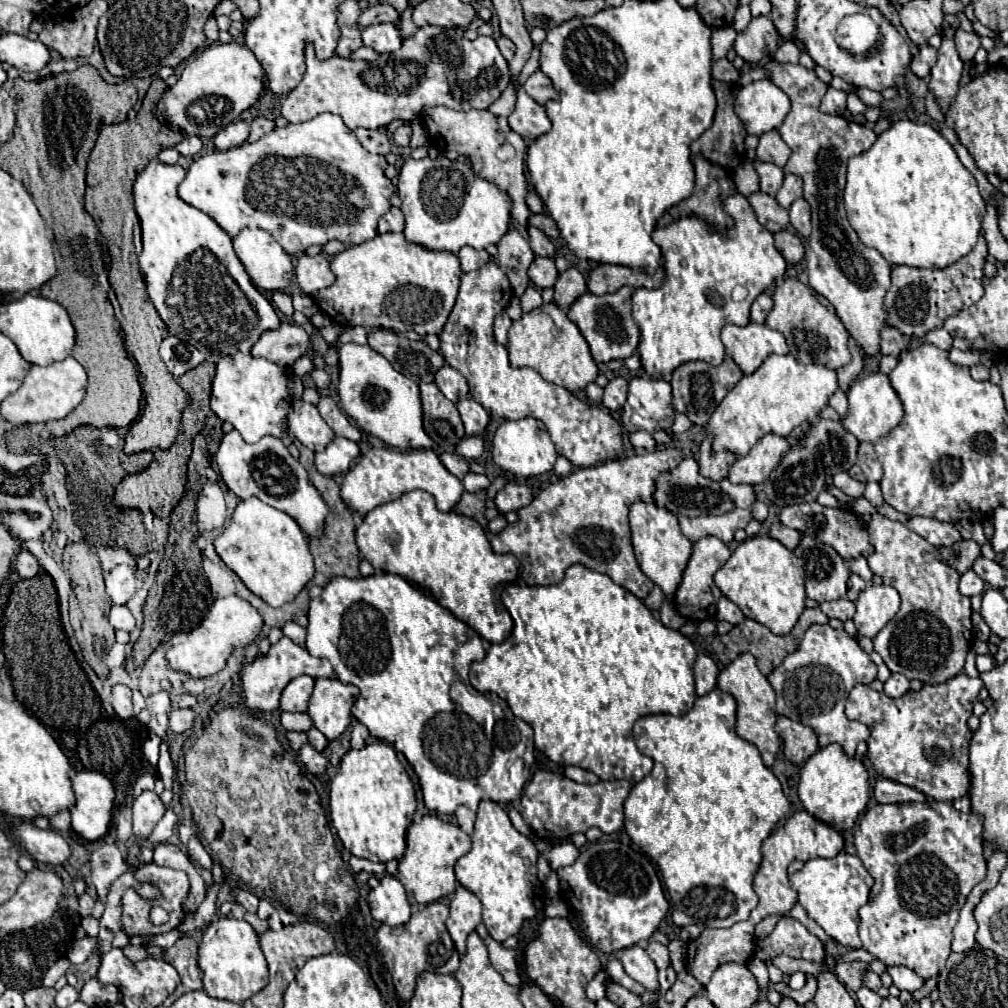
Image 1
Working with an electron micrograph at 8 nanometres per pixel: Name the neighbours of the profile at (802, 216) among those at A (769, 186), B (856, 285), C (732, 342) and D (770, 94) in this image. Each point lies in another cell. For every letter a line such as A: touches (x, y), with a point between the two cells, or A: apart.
A: apart
B: touches (811, 215)
C: apart
D: apart

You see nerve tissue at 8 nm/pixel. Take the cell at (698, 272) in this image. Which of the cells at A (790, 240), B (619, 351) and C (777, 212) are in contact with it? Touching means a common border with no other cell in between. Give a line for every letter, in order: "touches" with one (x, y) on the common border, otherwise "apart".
A: touches (779, 250)
B: touches (635, 320)
C: touches (757, 218)

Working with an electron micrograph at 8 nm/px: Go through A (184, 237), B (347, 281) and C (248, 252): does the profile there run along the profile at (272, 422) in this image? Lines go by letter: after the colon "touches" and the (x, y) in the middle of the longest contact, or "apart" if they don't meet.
A: touches (233, 354)
B: apart
C: apart

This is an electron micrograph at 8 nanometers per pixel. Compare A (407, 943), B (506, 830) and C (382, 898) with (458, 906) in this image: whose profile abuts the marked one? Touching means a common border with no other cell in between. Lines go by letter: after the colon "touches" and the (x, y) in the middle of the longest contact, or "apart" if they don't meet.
A: touches (449, 934)
B: touches (476, 896)
C: apart

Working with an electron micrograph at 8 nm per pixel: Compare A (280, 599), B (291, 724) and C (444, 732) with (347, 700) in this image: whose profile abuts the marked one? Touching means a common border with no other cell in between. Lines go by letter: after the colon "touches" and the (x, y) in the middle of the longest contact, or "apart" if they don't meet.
A: apart
B: touches (310, 718)
C: touches (350, 684)

